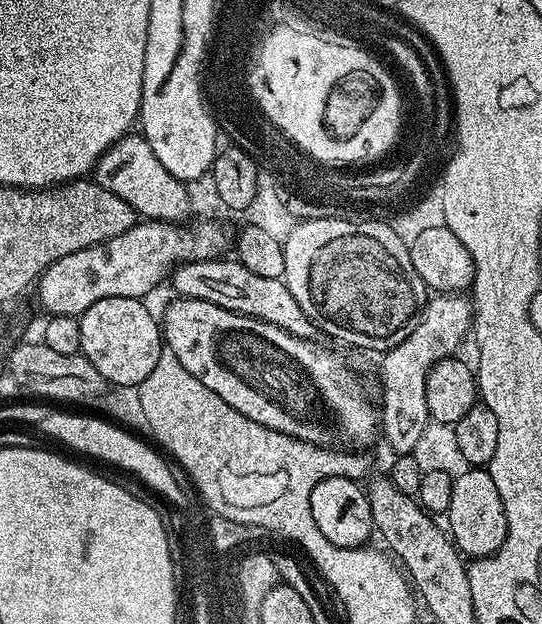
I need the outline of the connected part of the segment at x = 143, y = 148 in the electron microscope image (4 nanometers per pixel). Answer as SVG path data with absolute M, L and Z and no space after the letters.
M129 134L110 145L96 163L94 179L97 184L110 190L110 194L118 194L118 198L128 203L136 211L137 217L144 220L179 224L187 221L187 216L192 212L189 185L174 178L174 174L170 174L170 170L158 162L154 150L150 150L150 142L146 142L143 135Z

